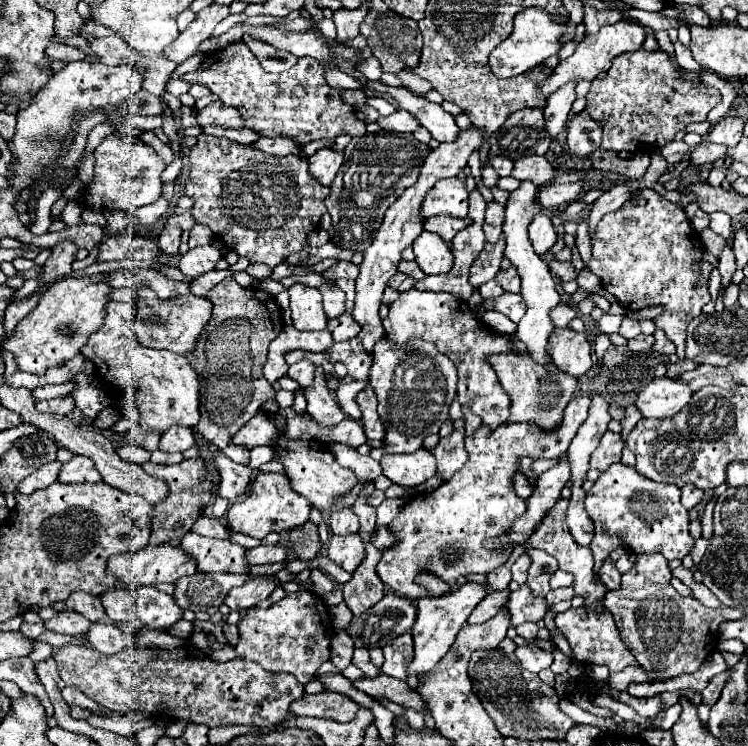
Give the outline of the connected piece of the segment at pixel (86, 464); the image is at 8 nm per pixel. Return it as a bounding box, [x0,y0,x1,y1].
[58,456,100,484]

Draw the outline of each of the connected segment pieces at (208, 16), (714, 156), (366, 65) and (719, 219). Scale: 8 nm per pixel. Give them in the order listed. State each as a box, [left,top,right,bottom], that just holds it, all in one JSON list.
[[166,4,228,64],[690,142,726,166],[358,56,382,80],[710,214,732,238]]

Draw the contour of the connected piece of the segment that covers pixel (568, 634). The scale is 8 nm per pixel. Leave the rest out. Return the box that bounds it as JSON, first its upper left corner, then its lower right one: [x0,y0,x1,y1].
[554,606,638,672]

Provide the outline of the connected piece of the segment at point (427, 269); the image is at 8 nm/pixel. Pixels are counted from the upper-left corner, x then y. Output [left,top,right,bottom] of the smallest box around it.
[412,232,454,274]

